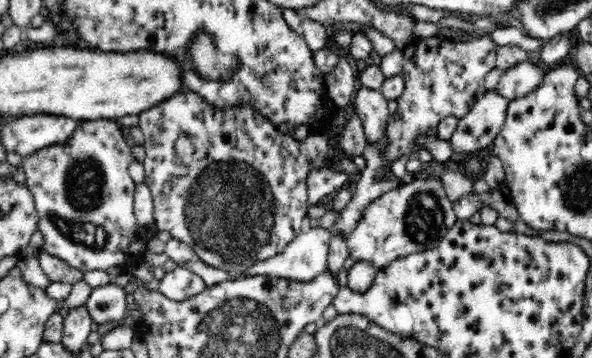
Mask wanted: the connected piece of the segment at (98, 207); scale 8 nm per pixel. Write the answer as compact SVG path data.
M96 119L79 121L65 141L23 157L20 168L26 176L24 185L34 199L37 231L44 239L43 249L83 274L94 270L106 271L110 267L128 268L131 271L144 262L146 246L138 244L138 223L132 208L135 183L128 175L128 166L133 160L131 147L116 120Z

